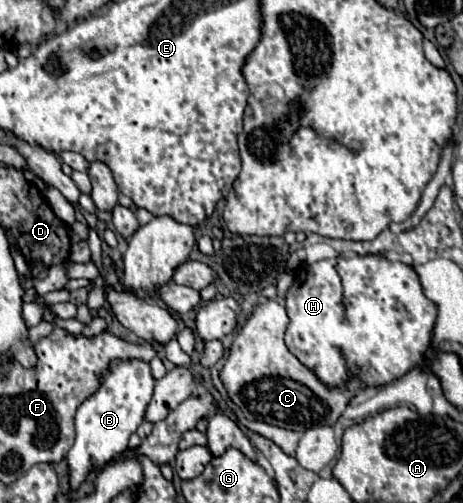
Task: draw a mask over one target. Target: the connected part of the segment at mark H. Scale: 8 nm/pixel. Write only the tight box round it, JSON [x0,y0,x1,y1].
[286,255,436,387]

